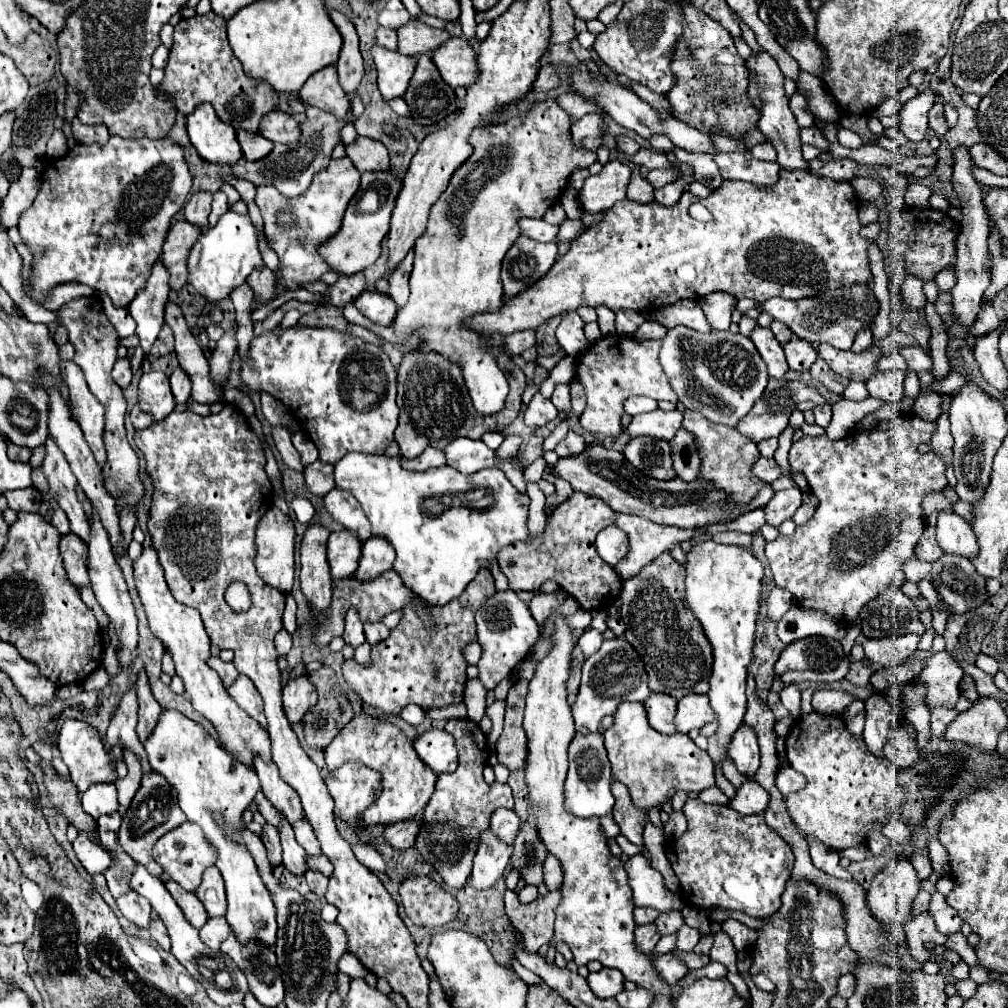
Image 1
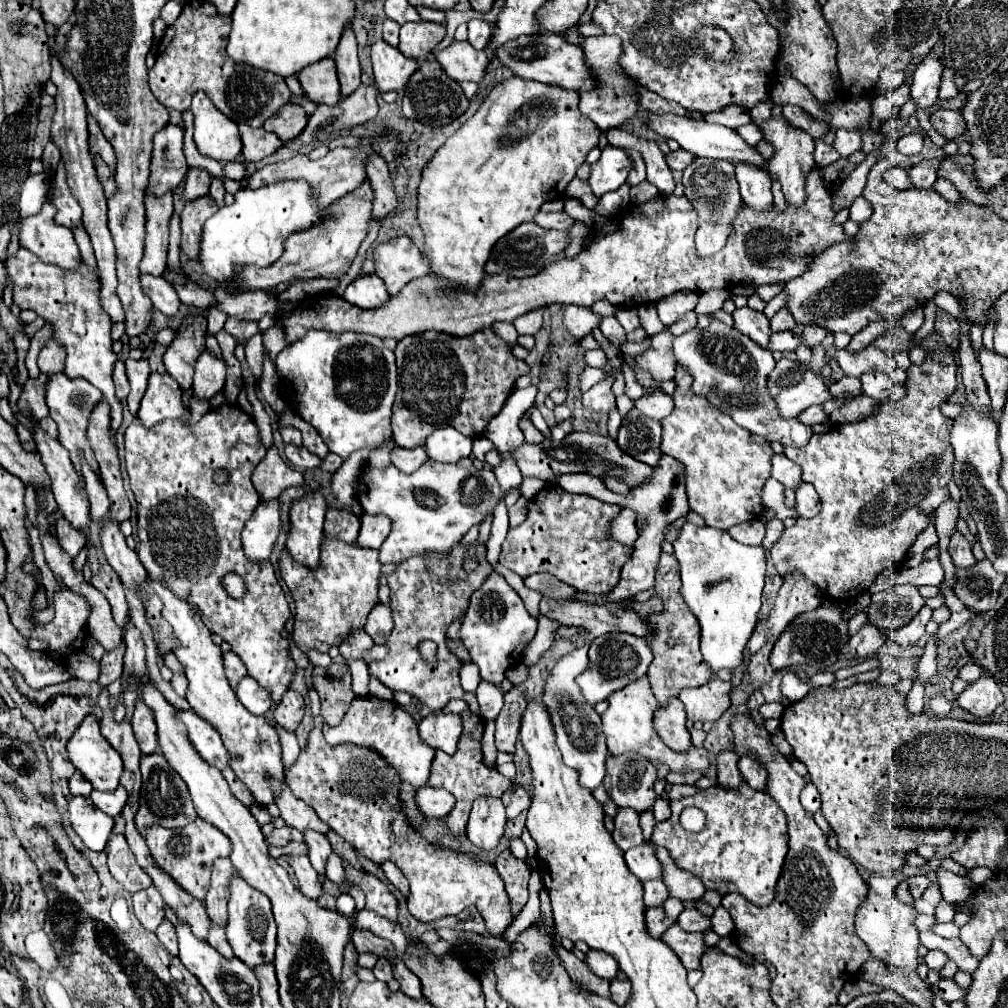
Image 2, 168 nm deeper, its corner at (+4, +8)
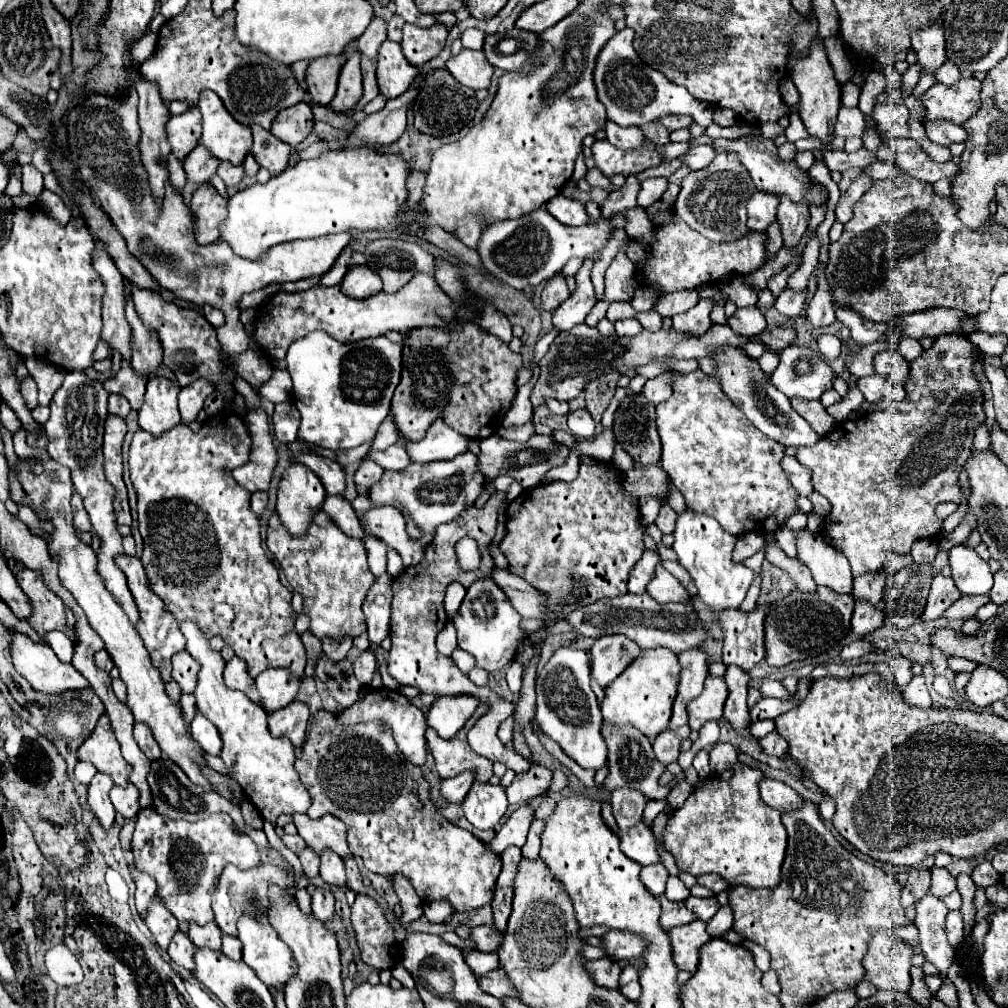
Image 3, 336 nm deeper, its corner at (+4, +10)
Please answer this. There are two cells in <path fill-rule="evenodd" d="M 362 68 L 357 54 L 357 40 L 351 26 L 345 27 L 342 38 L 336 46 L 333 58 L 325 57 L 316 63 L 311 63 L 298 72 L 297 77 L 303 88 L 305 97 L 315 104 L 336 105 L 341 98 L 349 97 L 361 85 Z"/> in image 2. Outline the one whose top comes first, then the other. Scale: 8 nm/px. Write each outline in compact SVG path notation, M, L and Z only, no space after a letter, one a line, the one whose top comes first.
M351 26L345 27L333 54L337 68L341 98L349 97L361 85L361 63L357 54L357 40Z
M325 57L311 63L297 74L305 97L315 104L336 105L341 99L334 58Z

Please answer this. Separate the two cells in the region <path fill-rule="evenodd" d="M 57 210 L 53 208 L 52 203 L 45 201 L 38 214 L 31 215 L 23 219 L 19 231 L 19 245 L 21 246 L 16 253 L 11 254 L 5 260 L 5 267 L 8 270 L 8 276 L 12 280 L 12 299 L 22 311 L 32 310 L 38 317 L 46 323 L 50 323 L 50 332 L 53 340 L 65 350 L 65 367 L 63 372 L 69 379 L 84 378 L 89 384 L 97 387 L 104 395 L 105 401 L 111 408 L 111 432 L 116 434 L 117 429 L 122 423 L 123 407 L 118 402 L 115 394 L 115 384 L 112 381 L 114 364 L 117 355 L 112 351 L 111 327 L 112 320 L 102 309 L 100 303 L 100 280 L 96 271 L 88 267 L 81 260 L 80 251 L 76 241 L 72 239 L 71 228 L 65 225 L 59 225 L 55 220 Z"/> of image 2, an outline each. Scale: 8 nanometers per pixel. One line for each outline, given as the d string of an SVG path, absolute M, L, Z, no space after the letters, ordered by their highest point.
M45 201L38 214L23 219L19 231L19 245L32 251L43 263L62 269L75 269L81 261L71 228L59 225L55 220L57 210Z
M22 246L7 257L5 267L12 280L13 303L22 311L31 309L50 323L53 340L65 350L63 372L69 379L84 378L101 391L111 408L111 432L116 434L123 419L123 407L116 398L112 381L117 355L112 351L113 324L100 303L100 280L96 271L82 260L75 269L43 263L32 251Z

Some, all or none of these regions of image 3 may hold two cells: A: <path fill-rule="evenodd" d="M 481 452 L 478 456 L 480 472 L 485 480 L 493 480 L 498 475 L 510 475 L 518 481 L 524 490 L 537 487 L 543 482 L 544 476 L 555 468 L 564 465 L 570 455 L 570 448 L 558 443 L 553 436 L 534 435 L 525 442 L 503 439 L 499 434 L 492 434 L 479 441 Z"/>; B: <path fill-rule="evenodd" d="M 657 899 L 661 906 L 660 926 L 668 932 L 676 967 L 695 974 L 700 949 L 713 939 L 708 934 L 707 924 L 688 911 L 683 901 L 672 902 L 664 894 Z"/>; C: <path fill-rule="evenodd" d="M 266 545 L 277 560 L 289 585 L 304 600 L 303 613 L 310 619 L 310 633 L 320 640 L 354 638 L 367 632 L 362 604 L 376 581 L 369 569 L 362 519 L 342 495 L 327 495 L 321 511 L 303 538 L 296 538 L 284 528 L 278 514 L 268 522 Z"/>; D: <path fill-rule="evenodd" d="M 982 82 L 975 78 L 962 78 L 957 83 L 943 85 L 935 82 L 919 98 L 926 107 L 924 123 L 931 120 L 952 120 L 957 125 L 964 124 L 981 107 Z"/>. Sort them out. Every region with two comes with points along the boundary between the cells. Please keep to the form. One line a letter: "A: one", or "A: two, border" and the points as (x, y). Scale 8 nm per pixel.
A: one
B: two, border (697, 918), (685, 924), (676, 925), (668, 932)
C: two, border (321, 510), (344, 533), (349, 536), (364, 538)
D: one

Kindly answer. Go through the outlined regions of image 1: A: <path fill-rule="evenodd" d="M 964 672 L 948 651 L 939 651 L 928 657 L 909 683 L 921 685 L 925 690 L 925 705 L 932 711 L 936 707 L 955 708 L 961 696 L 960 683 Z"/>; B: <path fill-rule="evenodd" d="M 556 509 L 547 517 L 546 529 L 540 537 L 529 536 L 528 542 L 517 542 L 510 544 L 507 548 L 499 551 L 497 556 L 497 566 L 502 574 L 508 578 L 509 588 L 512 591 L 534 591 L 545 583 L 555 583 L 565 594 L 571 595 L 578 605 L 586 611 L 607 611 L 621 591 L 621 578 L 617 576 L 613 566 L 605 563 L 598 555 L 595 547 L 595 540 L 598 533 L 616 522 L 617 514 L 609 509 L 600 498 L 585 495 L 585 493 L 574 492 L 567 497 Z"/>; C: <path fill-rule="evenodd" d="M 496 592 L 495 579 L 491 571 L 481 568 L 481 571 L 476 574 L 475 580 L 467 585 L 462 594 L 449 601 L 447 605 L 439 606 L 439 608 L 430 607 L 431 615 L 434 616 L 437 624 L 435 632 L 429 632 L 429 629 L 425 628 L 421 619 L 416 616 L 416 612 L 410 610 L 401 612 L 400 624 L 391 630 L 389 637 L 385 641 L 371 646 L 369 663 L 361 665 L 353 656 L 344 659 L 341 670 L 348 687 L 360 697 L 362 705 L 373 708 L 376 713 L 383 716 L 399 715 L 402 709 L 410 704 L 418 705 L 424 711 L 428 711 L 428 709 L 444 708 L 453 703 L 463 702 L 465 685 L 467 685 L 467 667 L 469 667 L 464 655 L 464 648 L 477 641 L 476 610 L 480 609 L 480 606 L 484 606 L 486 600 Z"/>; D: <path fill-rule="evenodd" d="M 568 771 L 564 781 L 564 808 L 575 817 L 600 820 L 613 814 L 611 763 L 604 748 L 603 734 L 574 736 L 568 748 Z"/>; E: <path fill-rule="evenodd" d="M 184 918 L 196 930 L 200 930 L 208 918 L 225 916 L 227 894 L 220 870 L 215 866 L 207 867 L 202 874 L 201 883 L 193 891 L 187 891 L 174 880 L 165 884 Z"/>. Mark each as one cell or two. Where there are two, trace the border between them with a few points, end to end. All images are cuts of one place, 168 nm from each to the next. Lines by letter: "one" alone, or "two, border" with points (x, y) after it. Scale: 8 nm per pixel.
A: one
B: one
C: one
D: one
E: two, border (195, 892), (203, 905), (209, 917)

